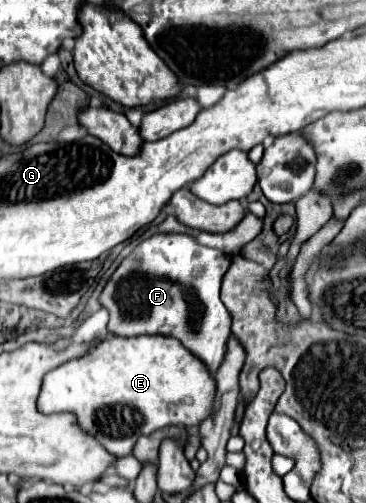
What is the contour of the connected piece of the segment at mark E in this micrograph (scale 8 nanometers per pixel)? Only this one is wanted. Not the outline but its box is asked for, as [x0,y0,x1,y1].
[37,336,215,456]

